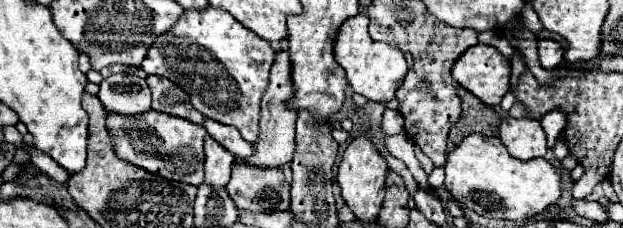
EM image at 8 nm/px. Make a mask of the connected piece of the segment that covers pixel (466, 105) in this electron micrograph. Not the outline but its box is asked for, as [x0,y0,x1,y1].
[451,88,499,144]

